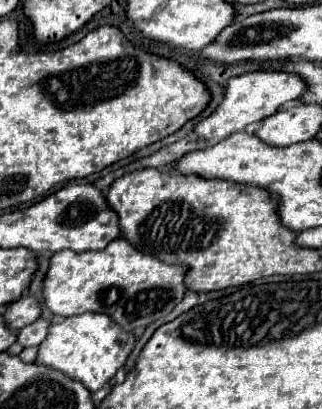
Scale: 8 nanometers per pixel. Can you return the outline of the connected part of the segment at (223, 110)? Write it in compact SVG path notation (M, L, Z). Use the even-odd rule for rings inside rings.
M251 72L251 74L231 78L225 84L223 100L217 106L217 110L213 114L209 114L207 118L203 118L195 126L193 132L197 134L197 138L201 138L205 142L211 142L211 144L219 142L239 130L243 130L247 124L265 120L267 116L275 114L283 102L295 100L295 96L299 96L299 92L303 92L303 80L299 80L299 76L291 76L287 72Z

